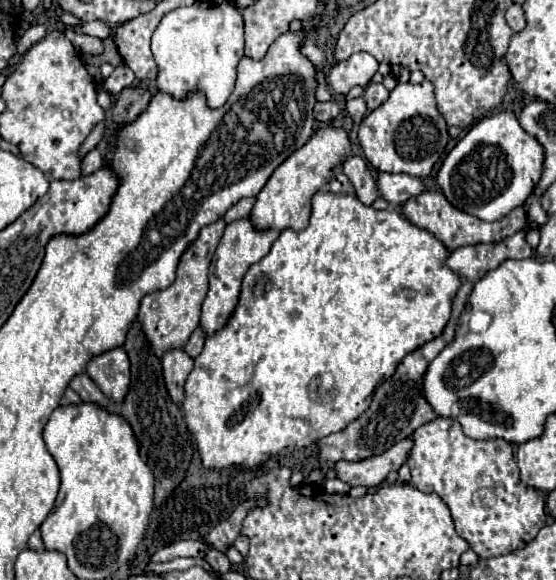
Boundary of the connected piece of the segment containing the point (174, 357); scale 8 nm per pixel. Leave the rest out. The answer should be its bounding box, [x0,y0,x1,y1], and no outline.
[161,348,193,406]

